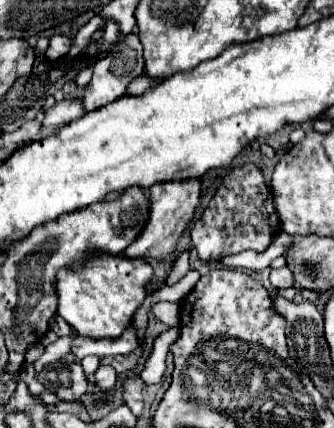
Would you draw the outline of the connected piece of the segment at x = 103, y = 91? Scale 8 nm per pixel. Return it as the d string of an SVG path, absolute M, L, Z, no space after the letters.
M127 34L119 44L115 44L115 48L111 48L111 52L107 52L105 58L97 60L93 64L93 78L91 82L83 88L83 110L97 110L109 102L115 102L117 98L127 94L127 86L129 82L133 82L135 78L139 78L145 70L145 60L143 60L143 48L141 48L141 40L137 34Z

